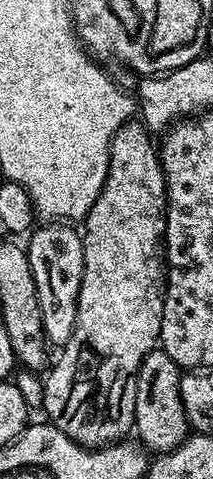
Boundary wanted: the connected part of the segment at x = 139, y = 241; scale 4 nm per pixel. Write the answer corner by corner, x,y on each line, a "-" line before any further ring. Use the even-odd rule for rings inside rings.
131,120
112,136
110,145
110,163
106,173
106,187
96,196
96,204
86,214
84,225
86,230
81,231
82,247
84,248
84,276
80,280
80,296
76,308
76,324
72,328
72,336
61,347
58,363
49,367
44,378
44,400
41,409
46,410
49,425
56,427
64,436
68,436
76,444
87,448
110,446
113,442
123,441
126,433
134,430
134,409
136,408
136,380
140,372
140,364
144,356
159,345
162,337
162,313
164,312
164,300
166,299
166,275
168,267
164,257
164,239
166,236
166,177
162,171
162,159
156,142
153,142
151,131
142,125
141,121

